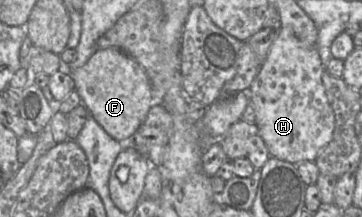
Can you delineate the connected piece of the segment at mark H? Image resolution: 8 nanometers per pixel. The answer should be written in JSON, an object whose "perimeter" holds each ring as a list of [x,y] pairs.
{"perimeter":[[[281,28],[247,92],[270,157],[292,164],[315,161],[331,141],[335,115],[322,81],[325,70],[316,46],[302,46],[290,29]]]}

